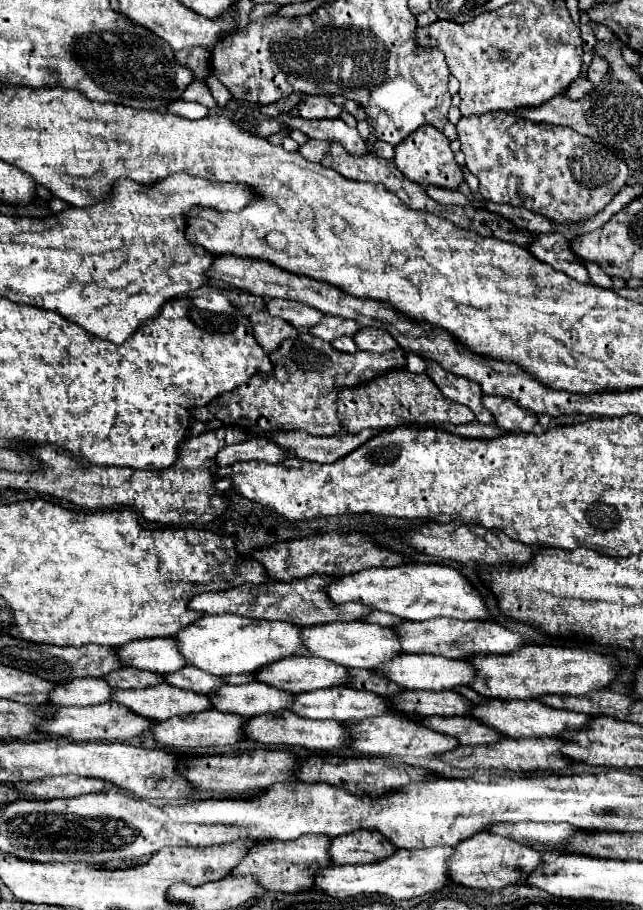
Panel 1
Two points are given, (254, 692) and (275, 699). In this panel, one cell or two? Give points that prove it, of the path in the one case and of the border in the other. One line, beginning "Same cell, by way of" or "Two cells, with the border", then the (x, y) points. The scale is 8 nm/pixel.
Same cell, by way of (265, 695)

